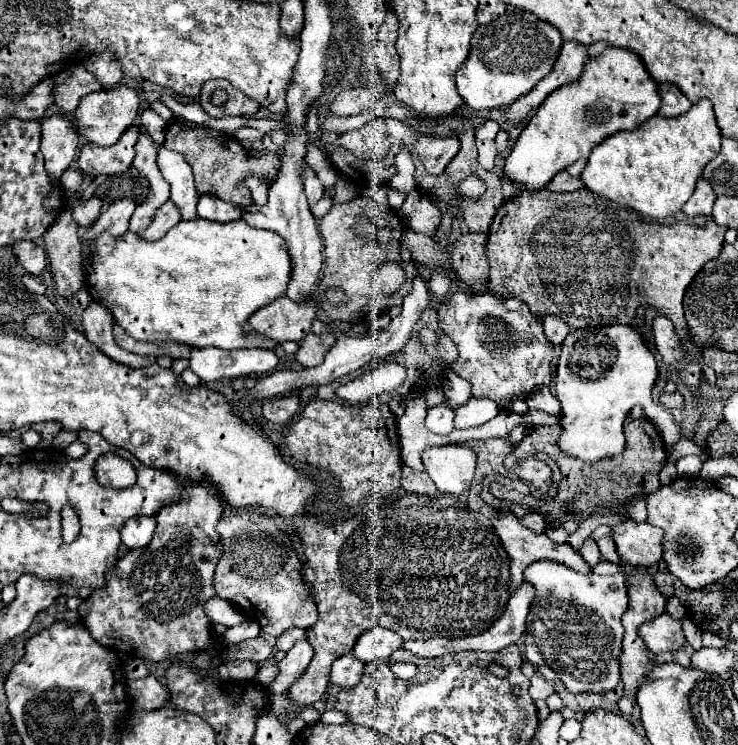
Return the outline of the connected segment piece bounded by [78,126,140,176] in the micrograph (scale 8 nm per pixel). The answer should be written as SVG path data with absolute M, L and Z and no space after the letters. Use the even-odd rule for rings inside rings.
M132 126L110 148L84 144L78 154L78 168L88 176L120 176L134 160L134 144L138 134L140 130Z

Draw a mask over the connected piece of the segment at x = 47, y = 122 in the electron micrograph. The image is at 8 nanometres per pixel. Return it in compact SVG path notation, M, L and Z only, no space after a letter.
M60 114L48 116L42 120L42 138L40 138L40 152L46 160L46 172L50 184L60 184L62 172L74 160L78 146L78 136L72 128L72 122Z

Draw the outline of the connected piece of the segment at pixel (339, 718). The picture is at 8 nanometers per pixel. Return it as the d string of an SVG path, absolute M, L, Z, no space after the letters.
M326 710L322 716L320 716L320 722L326 722L326 724L344 724L348 722L346 716L338 710Z

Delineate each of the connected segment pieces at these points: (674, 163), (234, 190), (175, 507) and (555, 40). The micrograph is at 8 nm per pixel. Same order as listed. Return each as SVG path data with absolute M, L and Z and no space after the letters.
M708 98L700 100L684 116L652 116L632 132L616 132L600 142L580 174L586 188L608 200L620 202L650 218L668 218L682 210L696 188L702 168L718 154L722 142L714 108Z
M176 118L174 122L168 124L164 146L168 150L180 152L186 158L186 162L192 166L194 182L196 182L196 188L200 194L212 190L212 192L216 192L218 198L232 202L236 206L242 206L242 208L248 206L248 202L250 202L250 190L244 184L244 176L252 174L260 180L272 182L280 168L276 154L264 152L260 158L250 158L248 152L244 150L243 146L240 146L240 142L234 136L206 130L194 122L188 122L188 126L186 126L186 120L182 120L182 118Z
M208 486L184 488L182 500L162 508L156 514L156 532L152 542L140 550L128 550L112 570L108 570L104 588L92 592L78 608L80 620L90 630L92 638L114 650L124 650L136 658L150 662L174 662L188 652L224 652L226 642L216 634L212 620L204 612L204 604L216 596L214 570L220 558L220 538L216 524L222 518L218 496Z
M508 10L486 26L478 26L466 62L456 72L458 94L472 110L500 108L528 94L544 78L558 58L562 46L560 32L524 10Z

